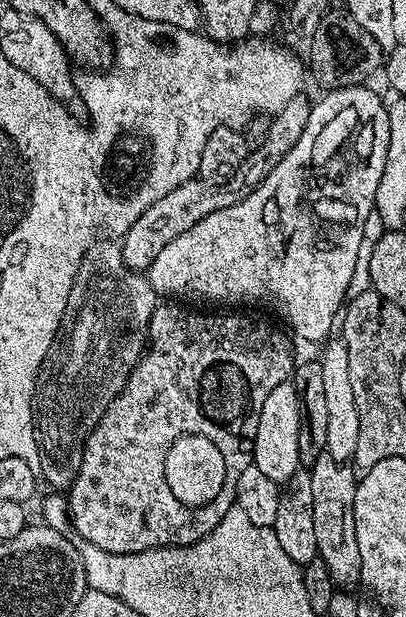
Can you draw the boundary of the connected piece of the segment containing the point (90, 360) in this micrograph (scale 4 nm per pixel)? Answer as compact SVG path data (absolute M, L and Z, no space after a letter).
M101 240L92 245L77 264L65 305L69 319L64 321L65 329L61 331L59 344L53 346L51 356L44 365L43 377L40 378L40 387L33 403L33 431L37 437L35 462L44 485L46 482L53 486L49 488L57 492L68 491L79 472L85 437L97 425L115 395L123 389L129 373L137 367L147 345L153 309L159 305L159 295L154 292L148 277L129 268L116 241L105 241L109 242Z

